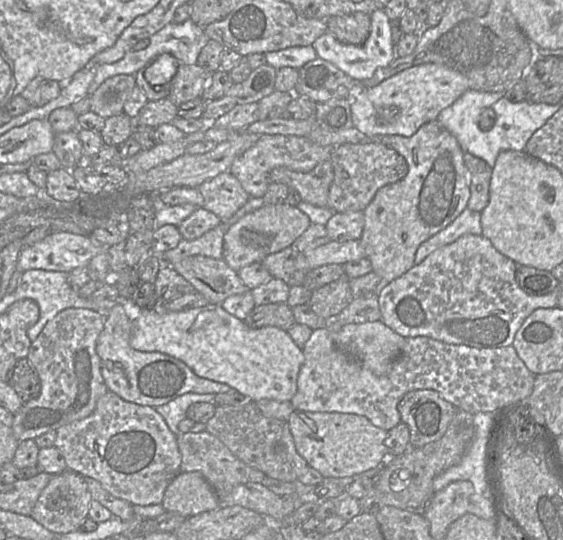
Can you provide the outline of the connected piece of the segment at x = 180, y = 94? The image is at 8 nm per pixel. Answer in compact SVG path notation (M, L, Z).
M179 64L171 81L169 99L178 107L202 95L211 74L198 64Z

